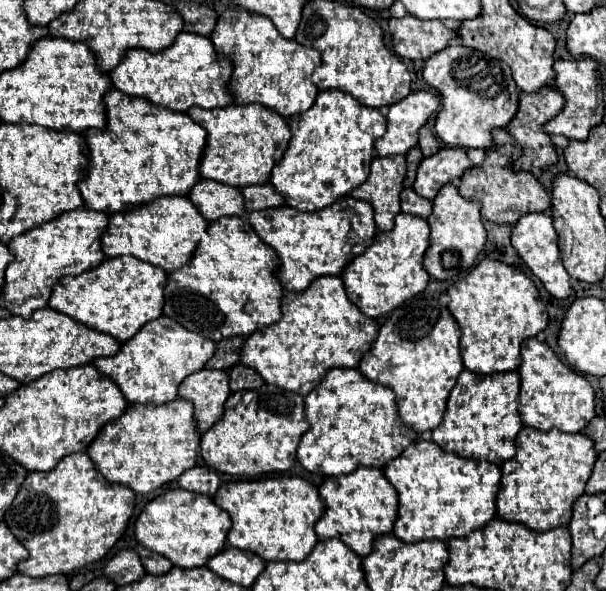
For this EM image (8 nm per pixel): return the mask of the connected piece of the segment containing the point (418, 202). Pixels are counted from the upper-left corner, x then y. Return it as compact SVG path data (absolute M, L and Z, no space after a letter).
M403 190L401 192L401 210L407 212L407 214L413 214L413 216L423 216L427 218L431 214L431 200L427 198L421 198L415 194L415 190Z

